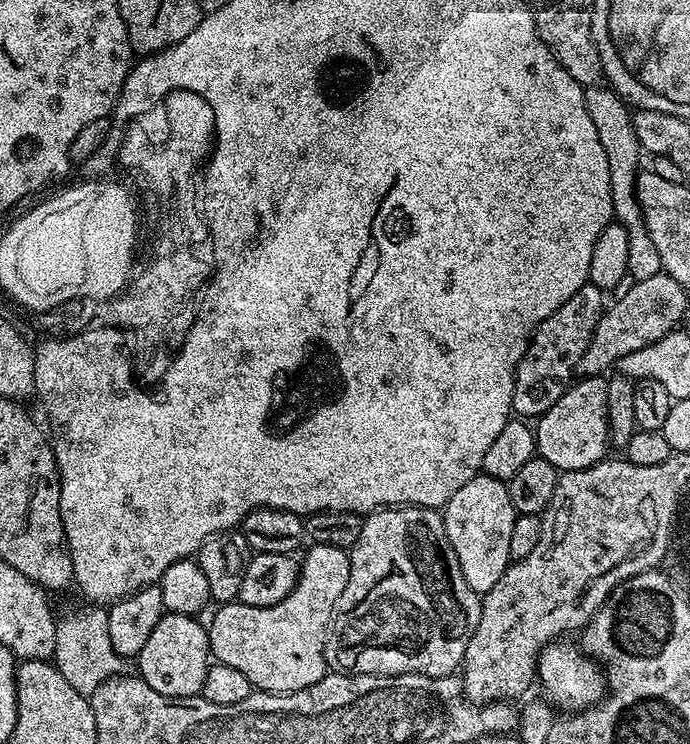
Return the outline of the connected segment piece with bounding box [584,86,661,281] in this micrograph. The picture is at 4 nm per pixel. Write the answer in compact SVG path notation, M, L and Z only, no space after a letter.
M588 86L584 90L584 101L586 110L590 110L590 119L598 130L598 138L602 142L602 150L606 150L606 163L610 165L610 190L612 191L612 214L613 217L630 234L630 266L628 267L629 277L633 281L642 278L650 278L654 273L661 271L658 250L654 250L654 242L650 242L650 234L644 225L644 215L640 209L640 203L636 200L636 173L640 156L642 160L642 149L638 142L638 134L634 134L632 125L632 112L629 105L625 104L611 88L607 86Z

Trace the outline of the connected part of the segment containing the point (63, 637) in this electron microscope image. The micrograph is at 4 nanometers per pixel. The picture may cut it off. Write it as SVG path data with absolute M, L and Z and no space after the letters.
M88 606L92 608L80 608L77 612L68 612L57 619L57 646L54 655L56 668L78 690L78 694L91 697L102 682L106 682L112 676L121 675L125 671L125 657L119 656L110 642L110 626L108 625L108 613L103 607Z

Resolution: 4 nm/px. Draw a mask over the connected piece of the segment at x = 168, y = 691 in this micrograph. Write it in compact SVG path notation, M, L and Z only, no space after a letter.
M165 612L164 616L154 626L146 646L142 646L138 663L138 675L158 694L163 696L199 696L203 693L206 674L210 663L208 650L208 629L203 623L199 624L196 616Z

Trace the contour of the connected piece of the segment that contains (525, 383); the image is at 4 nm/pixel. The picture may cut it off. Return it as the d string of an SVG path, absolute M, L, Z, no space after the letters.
M586 283L546 322L542 322L532 334L528 342L528 348L522 354L522 358L516 367L514 378L514 394L512 395L512 411L520 418L539 418L544 415L574 380L574 373L582 354L590 346L590 338L598 326L601 315L606 307L605 293L598 286Z

